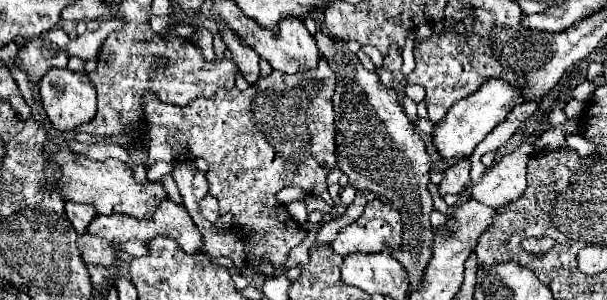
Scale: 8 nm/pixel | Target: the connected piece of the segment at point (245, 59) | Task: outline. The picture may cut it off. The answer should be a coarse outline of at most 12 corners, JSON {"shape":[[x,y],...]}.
{"shape":[[230,27],[222,29],[226,47],[248,83],[260,77],[260,57],[238,41]]}

